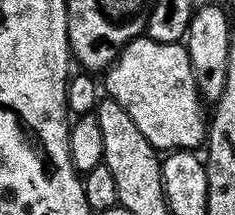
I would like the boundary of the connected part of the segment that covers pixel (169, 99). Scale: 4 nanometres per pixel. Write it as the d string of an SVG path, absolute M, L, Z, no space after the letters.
M130 40L122 45L105 76L106 95L128 112L137 130L155 150L195 150L206 141L209 120L205 112L203 116L205 100L195 84L189 54L182 43Z

